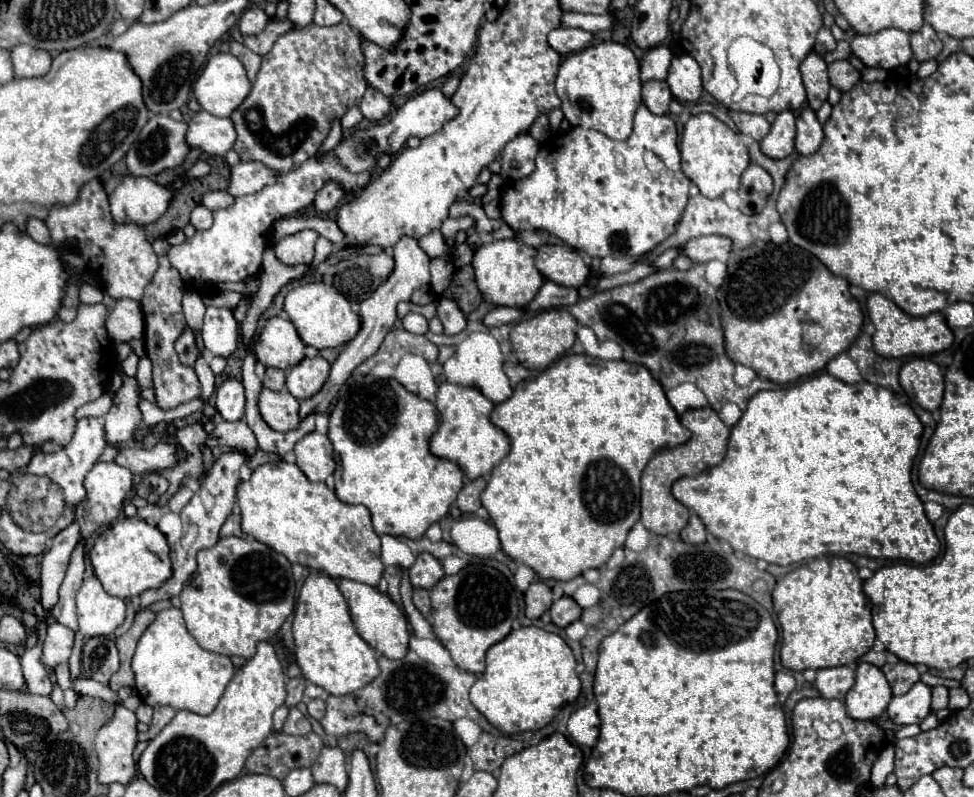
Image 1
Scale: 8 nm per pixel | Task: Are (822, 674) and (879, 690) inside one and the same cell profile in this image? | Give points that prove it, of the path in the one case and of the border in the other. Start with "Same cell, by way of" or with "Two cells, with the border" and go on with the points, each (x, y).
Two cells, with the border (844, 700), (847, 696), (847, 693), (849, 692), (849, 689), (851, 689), (851, 687), (853, 687), (853, 685), (855, 684), (854, 669)

